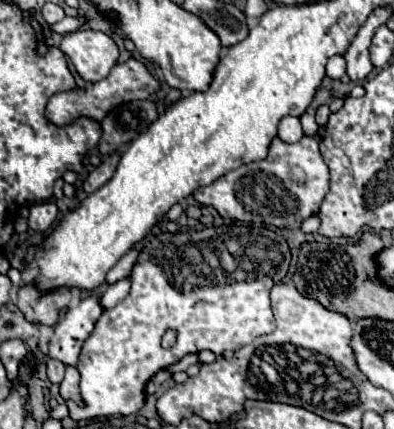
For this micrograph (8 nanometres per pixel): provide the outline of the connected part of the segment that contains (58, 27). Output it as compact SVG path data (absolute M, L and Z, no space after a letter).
M64 17L62 21L50 25L50 31L58 33L58 35L64 35L64 33L72 33L72 31L78 29L82 23L84 23L84 19L80 19L80 17Z

